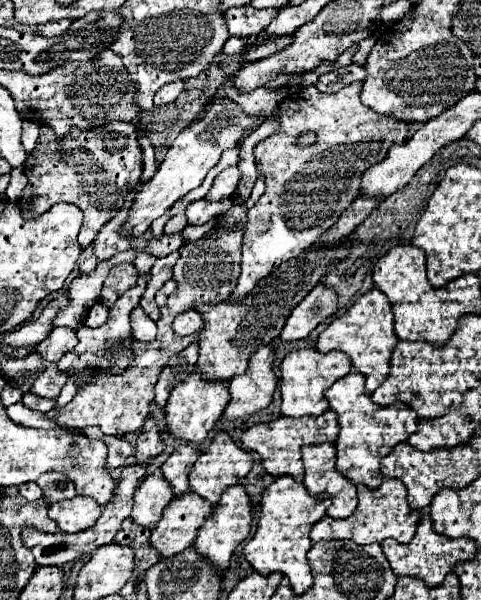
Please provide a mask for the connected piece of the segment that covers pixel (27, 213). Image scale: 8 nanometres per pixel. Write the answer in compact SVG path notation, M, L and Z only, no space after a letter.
M113 121L85 131L79 127L71 127L67 139L63 141L59 141L53 135L53 129L49 125L41 125L39 141L33 153L25 161L25 175L29 177L29 185L21 193L21 205L19 205L21 215L25 219L35 219L41 213L45 213L53 203L61 203L61 201L77 205L85 213L85 225L81 227L81 241L79 241L81 249L85 249L93 243L103 223L107 223L121 209L123 205L121 201L125 201L127 191L131 191L131 187L135 187L137 181L141 179L141 167L143 161L141 161L141 151L137 147L137 127L133 123Z

